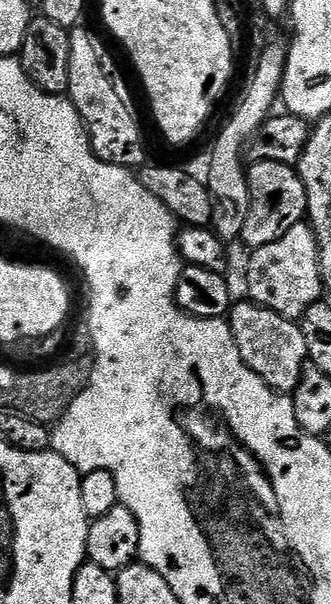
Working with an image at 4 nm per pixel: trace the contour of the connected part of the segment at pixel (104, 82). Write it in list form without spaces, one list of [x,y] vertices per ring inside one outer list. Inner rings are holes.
[[[77,26],[70,32],[70,82],[66,95],[88,128],[88,136],[92,140],[92,149],[96,157],[119,168],[139,169],[145,163],[144,136],[140,133],[140,120],[136,117],[136,104],[132,101],[132,92],[128,89],[111,50],[104,45],[105,37],[100,37],[98,33],[84,27]]]

